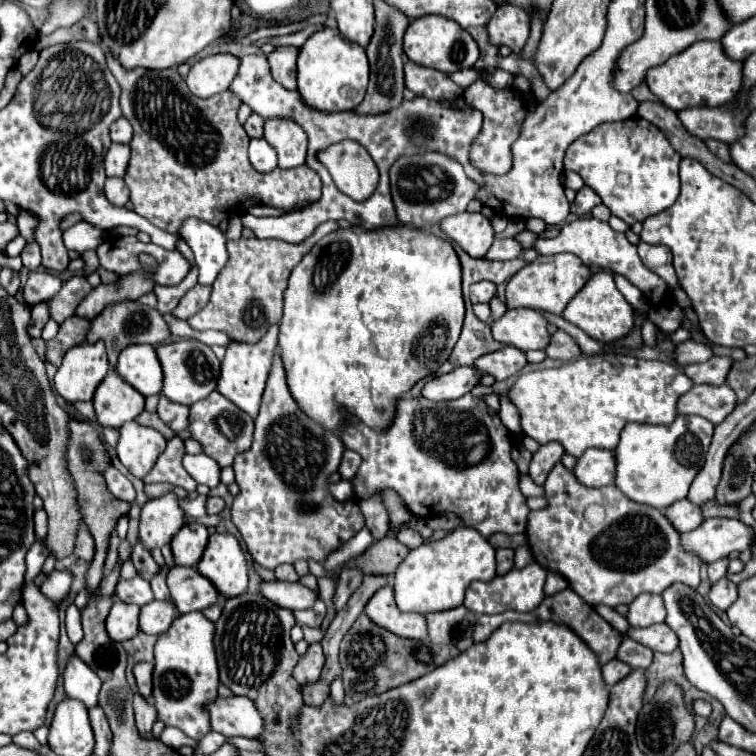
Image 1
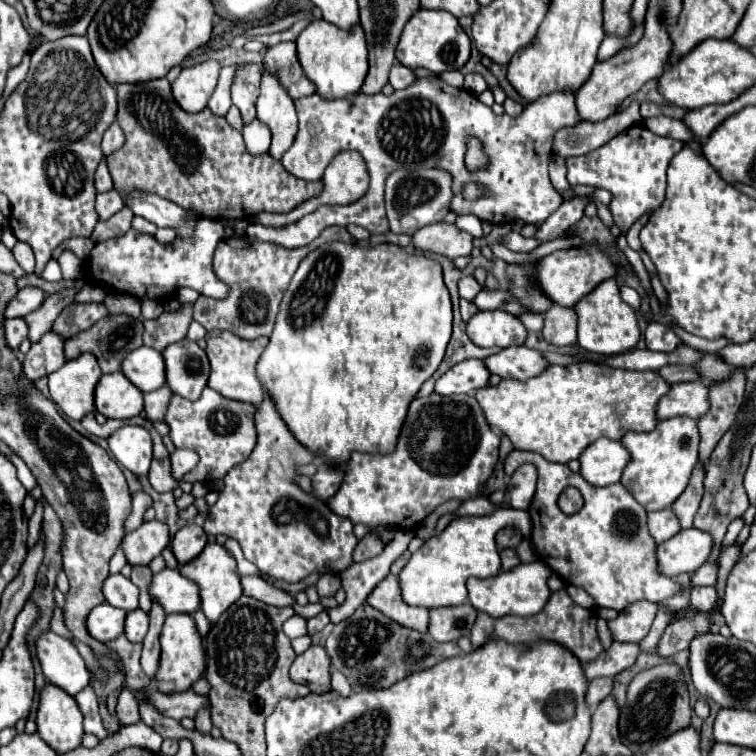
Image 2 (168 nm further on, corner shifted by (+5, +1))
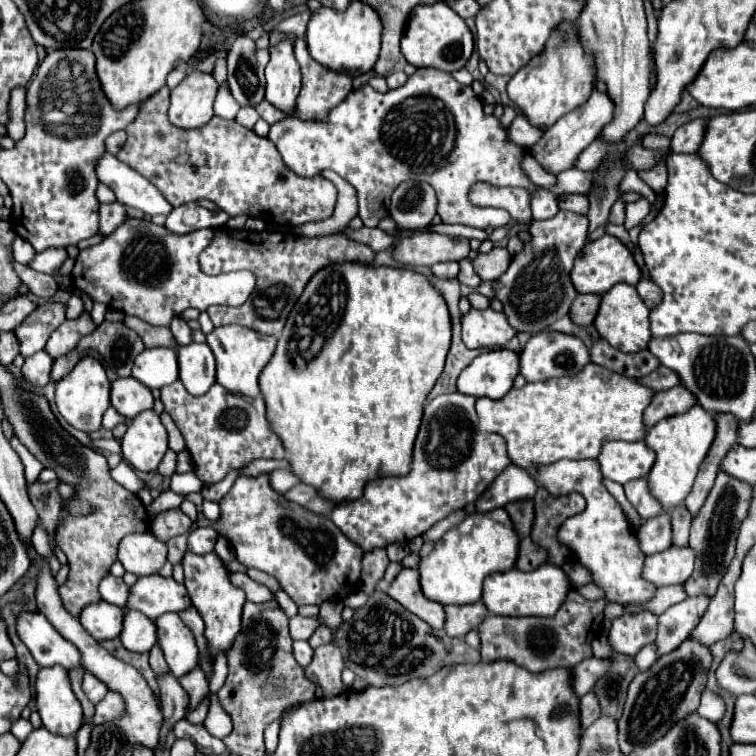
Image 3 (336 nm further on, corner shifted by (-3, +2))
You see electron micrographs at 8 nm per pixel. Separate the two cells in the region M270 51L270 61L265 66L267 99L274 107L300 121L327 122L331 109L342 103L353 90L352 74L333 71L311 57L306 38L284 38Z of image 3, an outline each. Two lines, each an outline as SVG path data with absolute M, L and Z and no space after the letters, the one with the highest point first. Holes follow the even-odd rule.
M285 37L268 51L270 61L264 72L264 99L290 116L295 110L297 96L302 87L302 73L294 53L294 40Z
M295 38L294 53L302 73L302 87L299 96L297 96L295 110L290 116L300 119L300 121L327 122L331 109L342 103L349 95L349 92L353 90L354 76L349 73L333 71L328 69L328 67L320 65L318 61L311 57L306 38Z

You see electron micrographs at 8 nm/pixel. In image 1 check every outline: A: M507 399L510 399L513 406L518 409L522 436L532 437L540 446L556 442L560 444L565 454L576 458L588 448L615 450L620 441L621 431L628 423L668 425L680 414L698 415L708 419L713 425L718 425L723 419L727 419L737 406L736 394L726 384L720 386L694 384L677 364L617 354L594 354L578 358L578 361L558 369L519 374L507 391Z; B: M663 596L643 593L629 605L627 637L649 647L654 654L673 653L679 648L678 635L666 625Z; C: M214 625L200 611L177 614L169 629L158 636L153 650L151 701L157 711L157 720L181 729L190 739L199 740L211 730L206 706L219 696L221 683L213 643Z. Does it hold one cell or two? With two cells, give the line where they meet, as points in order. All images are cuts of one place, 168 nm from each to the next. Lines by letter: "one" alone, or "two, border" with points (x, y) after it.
A: two, border (694, 385), (677, 399), (676, 412), (678, 414)
B: two, border (665, 622), (644, 627), (629, 627)
C: one

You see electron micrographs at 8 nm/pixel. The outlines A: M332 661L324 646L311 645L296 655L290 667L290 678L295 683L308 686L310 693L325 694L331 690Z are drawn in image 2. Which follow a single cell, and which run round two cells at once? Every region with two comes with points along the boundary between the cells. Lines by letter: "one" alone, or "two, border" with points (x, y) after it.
A: one

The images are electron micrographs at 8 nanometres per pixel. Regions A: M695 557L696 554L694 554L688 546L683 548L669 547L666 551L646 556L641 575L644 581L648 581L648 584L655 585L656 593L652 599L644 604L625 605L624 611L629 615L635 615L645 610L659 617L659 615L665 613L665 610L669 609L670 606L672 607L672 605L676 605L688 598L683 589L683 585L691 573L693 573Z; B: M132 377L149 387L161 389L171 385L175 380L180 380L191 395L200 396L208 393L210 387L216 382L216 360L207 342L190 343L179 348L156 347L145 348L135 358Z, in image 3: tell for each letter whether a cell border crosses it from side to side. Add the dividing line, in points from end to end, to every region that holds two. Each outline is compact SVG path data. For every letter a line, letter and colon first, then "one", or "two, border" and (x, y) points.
A: two, border (683, 584), (666, 584), (656, 588)
B: two, border (177, 349), (177, 364), (178, 379)

